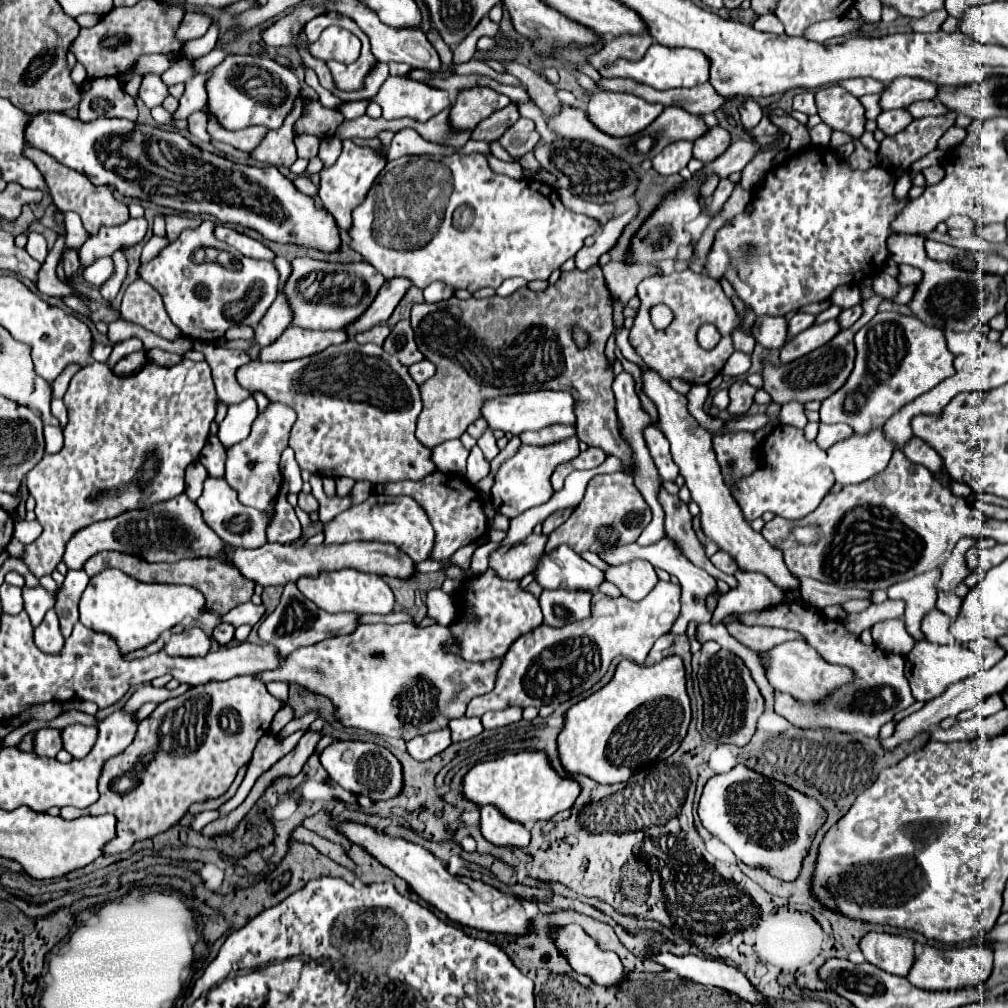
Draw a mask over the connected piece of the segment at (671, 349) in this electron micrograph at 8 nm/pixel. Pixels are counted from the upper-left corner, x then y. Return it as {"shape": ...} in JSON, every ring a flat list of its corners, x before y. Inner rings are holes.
{"shape":[[690,268,662,276,656,274,638,284,638,298,642,304,630,330,630,344,644,358,646,366,664,380,682,378,690,384,708,384,732,356,732,332,740,326,740,316,724,294,720,282,706,274,696,274],[656,304,666,304,674,312,674,322,666,330,656,330,650,322,650,308],[706,322,714,324,722,334,722,340,714,350,702,350,696,342,696,330]]}

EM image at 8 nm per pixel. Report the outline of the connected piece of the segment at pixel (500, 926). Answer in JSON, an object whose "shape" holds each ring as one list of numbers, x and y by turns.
{"shape":[[340,822,336,828,344,838,348,838,352,844,360,846,364,852,368,852,372,858,376,858,382,866,396,872,402,880,410,884,410,888,424,898,428,904,436,906,440,912,444,912,452,922,458,922,462,926,470,926,476,930,486,932,500,932,500,934,522,934,528,932,528,918,522,914,522,904,510,896,504,894,484,882,476,882,472,878,464,876,452,876,446,868,446,864,430,854,426,848,412,844,408,840,402,840,398,836,384,834,376,828,370,828,366,824,358,822]]}

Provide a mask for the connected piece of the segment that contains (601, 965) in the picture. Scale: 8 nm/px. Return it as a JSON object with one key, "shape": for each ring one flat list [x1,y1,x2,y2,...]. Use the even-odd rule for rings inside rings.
{"shape":[[568,924,566,928,552,928,550,938,572,968,580,974,592,976,596,984,618,986,626,978,626,970,614,952,600,950,582,926]]}

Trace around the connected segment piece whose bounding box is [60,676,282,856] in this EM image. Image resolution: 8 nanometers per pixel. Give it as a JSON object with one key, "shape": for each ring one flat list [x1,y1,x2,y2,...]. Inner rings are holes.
{"shape":[[236,676,236,678,224,680,224,682,206,682,206,684,194,686,194,688,188,690,188,694,182,694,182,696,178,696,178,698,170,698,170,700,158,704,158,708,156,708,148,718,144,718,144,720,140,722,134,742,132,742,124,752,120,752,120,754,116,754,116,756,112,756,112,758,106,760,106,764,102,766,100,780,98,780,98,792,100,792,98,802,94,802,92,806,84,808,84,810,76,810,76,808,66,806,66,808,60,810,60,816,62,816,64,820,72,820,72,818,80,818,80,816,114,814,116,820,118,820,118,822,116,822,116,838,112,838,112,840,102,848,102,854,104,854,104,856,110,856,110,854,116,854,116,852,124,852,124,850,128,850,136,840,142,840,142,838,148,838,148,836,156,836,156,834,168,830,172,824,176,824,178,820,182,820,182,818,188,814,188,808,190,808,194,802,206,802,206,800,212,800,212,798,220,798,220,796,232,786,232,782,234,782,238,770,252,760,252,752,254,752,258,740,260,740,266,732,270,732,272,718,274,718,274,714,276,714,280,708,282,708,282,702,280,702,278,698,274,698,274,696,266,690,266,684,264,684,262,680,252,678,252,676]]}

